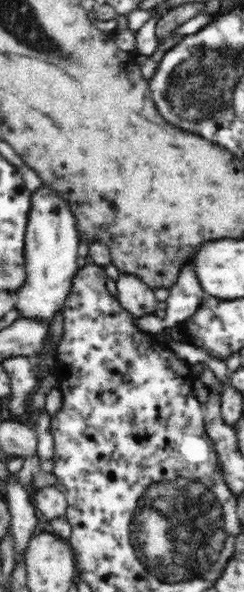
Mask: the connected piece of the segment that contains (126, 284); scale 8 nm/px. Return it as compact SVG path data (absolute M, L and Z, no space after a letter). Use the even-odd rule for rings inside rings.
M120 273L116 278L118 301L129 313L137 317L148 314L158 314L156 309L154 289L148 287L139 277L131 274Z

